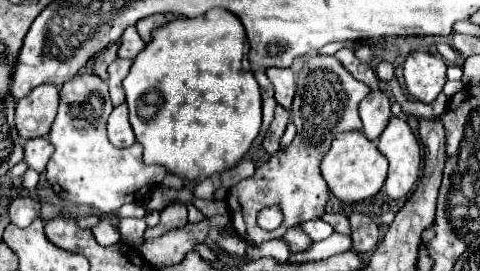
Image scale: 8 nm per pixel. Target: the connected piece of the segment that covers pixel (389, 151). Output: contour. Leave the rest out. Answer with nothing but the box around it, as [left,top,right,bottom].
[377,117,421,199]

